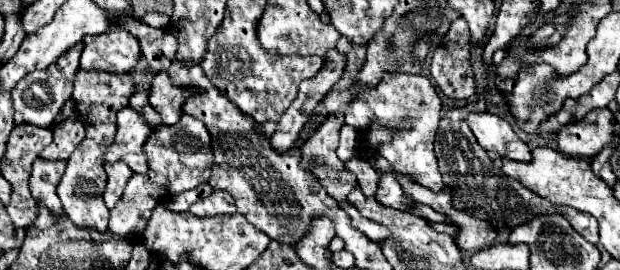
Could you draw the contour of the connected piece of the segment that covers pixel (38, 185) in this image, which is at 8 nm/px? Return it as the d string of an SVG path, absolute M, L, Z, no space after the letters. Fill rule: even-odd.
M36 160L32 168L32 196L38 202L44 202L54 214L62 214L60 198L56 194L56 186L60 182L60 170L64 170L64 162L44 162Z

